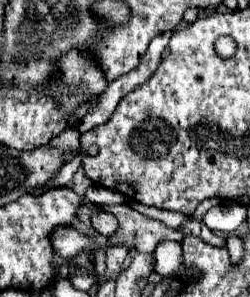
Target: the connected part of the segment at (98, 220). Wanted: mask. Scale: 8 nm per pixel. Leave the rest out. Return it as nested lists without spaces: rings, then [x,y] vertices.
[[[103,209],[101,211],[95,211],[91,215],[91,221],[93,221],[95,231],[101,233],[101,235],[105,235],[105,237],[111,237],[117,231],[117,227],[119,227],[115,215],[109,213],[109,211],[103,211]]]

